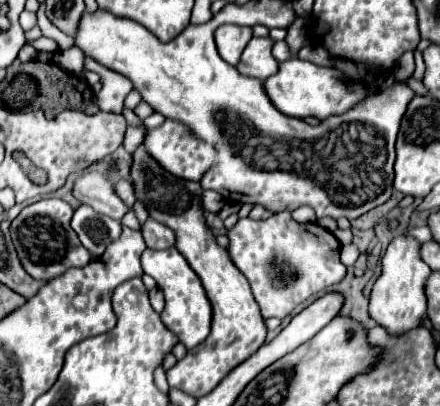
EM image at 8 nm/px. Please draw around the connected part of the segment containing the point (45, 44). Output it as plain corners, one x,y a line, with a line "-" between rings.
40,37
39,39
28,41
38,52
55,53
59,50
58,45
52,39

